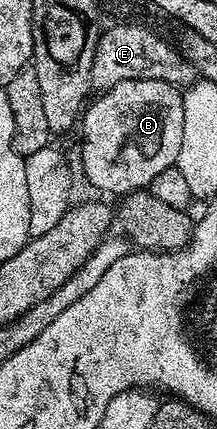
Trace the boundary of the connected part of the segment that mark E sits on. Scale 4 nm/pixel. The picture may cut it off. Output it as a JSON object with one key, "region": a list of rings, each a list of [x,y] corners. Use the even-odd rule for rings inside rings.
{"region":[[[114,24],[107,32],[106,29],[99,31],[96,54],[92,58],[91,89],[105,90],[125,80],[159,80],[175,86],[189,86],[195,83],[194,68],[171,41],[170,44],[160,33],[153,32],[146,24]]]}

